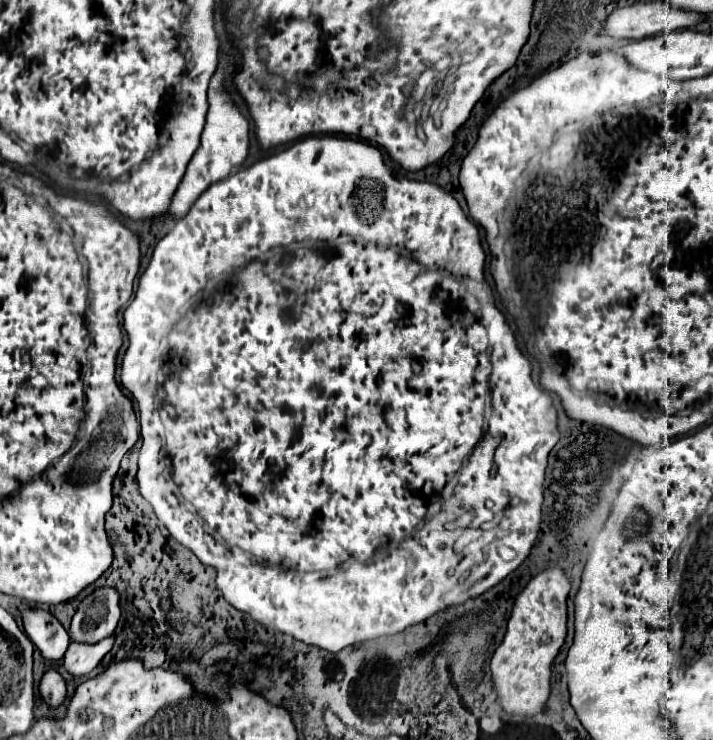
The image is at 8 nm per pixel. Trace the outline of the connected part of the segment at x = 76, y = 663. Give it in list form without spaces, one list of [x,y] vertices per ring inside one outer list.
[[[115,634],[95,642],[95,644],[85,644],[85,642],[69,642],[69,648],[65,652],[65,668],[73,676],[87,676],[99,662],[101,658],[111,650],[115,642]]]

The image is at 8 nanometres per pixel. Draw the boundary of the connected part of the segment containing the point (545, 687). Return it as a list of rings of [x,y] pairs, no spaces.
[[[549,568],[535,576],[517,596],[507,634],[491,658],[491,674],[497,696],[509,714],[537,714],[549,698],[551,662],[565,642],[569,580],[561,568]]]

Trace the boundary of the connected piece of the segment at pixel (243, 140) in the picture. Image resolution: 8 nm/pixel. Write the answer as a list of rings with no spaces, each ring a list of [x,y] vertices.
[[[227,56],[221,60],[219,64],[219,70],[215,72],[215,76],[211,78],[211,84],[209,84],[209,114],[207,114],[207,124],[205,124],[205,130],[203,130],[203,136],[201,136],[201,146],[197,148],[193,160],[189,162],[187,166],[187,172],[183,176],[183,182],[179,184],[177,188],[177,194],[171,202],[171,208],[169,212],[175,216],[175,218],[181,218],[189,212],[189,208],[193,206],[193,202],[215,182],[227,178],[231,174],[233,168],[237,168],[245,158],[247,158],[247,152],[249,152],[249,122],[247,118],[241,116],[241,112],[235,108],[235,104],[231,102],[231,96],[229,92],[225,90],[225,80],[231,78],[235,72],[235,66],[233,66],[233,58]]]

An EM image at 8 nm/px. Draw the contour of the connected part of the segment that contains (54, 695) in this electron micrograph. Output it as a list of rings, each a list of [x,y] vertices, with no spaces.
[[[47,670],[39,682],[39,694],[49,706],[59,706],[65,698],[65,680],[57,670]]]

